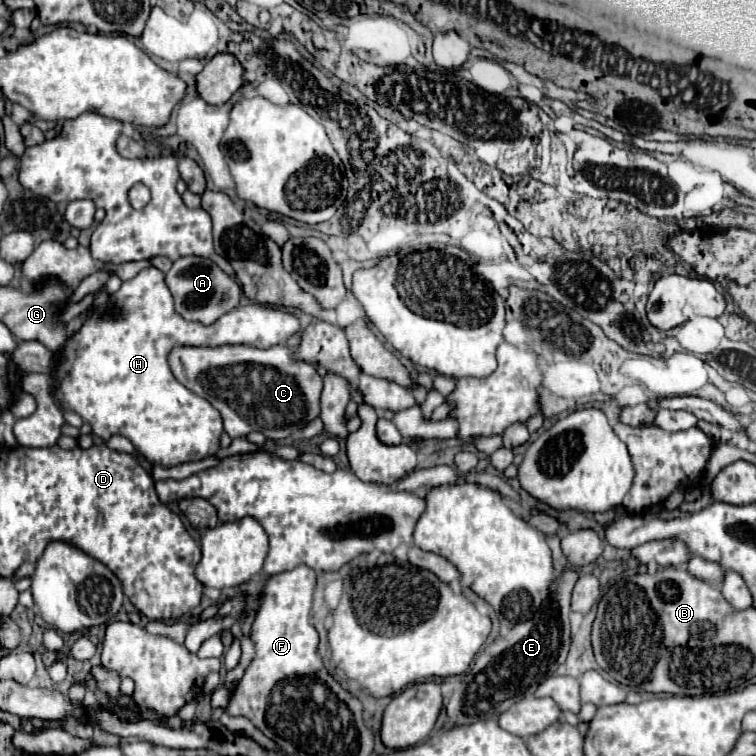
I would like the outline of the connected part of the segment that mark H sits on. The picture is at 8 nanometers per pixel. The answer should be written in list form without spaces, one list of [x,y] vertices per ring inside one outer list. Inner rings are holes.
[[[155,267],[143,269],[135,279],[125,281],[117,293],[113,293],[113,301],[119,309],[123,309],[123,317],[91,317],[83,323],[81,331],[67,341],[65,347],[55,355],[55,399],[59,407],[67,407],[81,415],[87,421],[97,437],[107,441],[111,435],[119,433],[127,437],[137,451],[151,463],[173,467],[187,461],[199,461],[213,455],[219,449],[219,437],[223,433],[223,421],[219,411],[205,399],[197,397],[185,385],[181,385],[169,365],[167,353],[177,345],[225,345],[225,343],[245,343],[253,347],[271,347],[285,343],[291,335],[299,331],[299,321],[287,309],[271,309],[267,305],[245,305],[237,307],[231,313],[217,319],[213,325],[205,327],[201,323],[185,321],[181,315],[173,311],[173,297],[163,281],[163,273]]]

